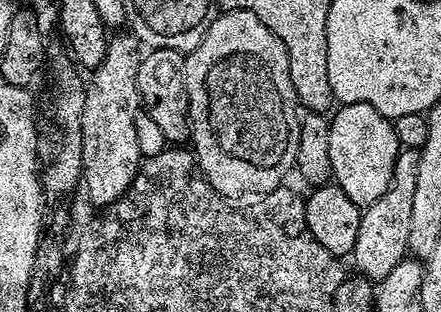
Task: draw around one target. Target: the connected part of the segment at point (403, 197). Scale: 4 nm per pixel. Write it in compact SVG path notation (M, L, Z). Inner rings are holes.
M401 149L398 160L394 164L394 176L390 180L390 188L386 188L386 192L382 192L382 196L378 200L374 200L374 204L370 204L360 215L360 223L358 224L358 240L356 247L353 248L350 258L356 261L356 266L361 275L373 280L379 280L390 276L390 272L399 263L404 261L409 253L407 246L407 237L410 233L411 208L413 207L414 188L417 186L419 153L414 150Z

